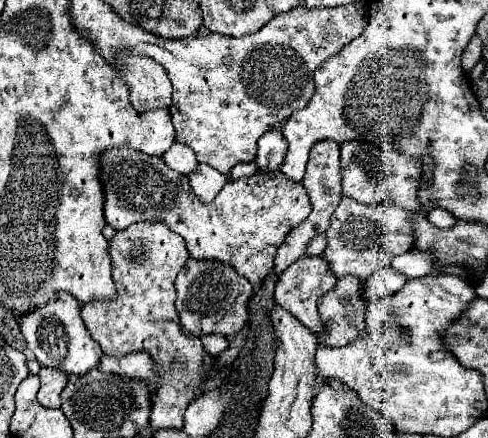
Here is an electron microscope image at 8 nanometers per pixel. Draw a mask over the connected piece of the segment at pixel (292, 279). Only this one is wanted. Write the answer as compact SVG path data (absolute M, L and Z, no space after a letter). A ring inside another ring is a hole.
M303 255L297 263L293 263L285 273L279 275L279 281L275 285L275 295L273 299L287 311L291 311L311 333L315 335L325 335L323 323L319 319L319 311L317 311L317 301L319 297L323 297L327 291L331 291L335 287L337 279L333 275L333 271L329 271L329 267L325 267L325 259L319 257L311 257L311 255Z

